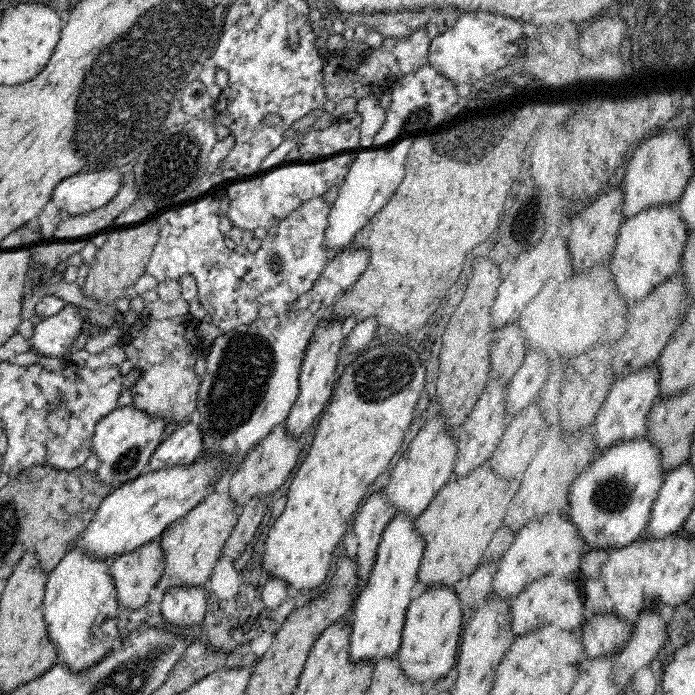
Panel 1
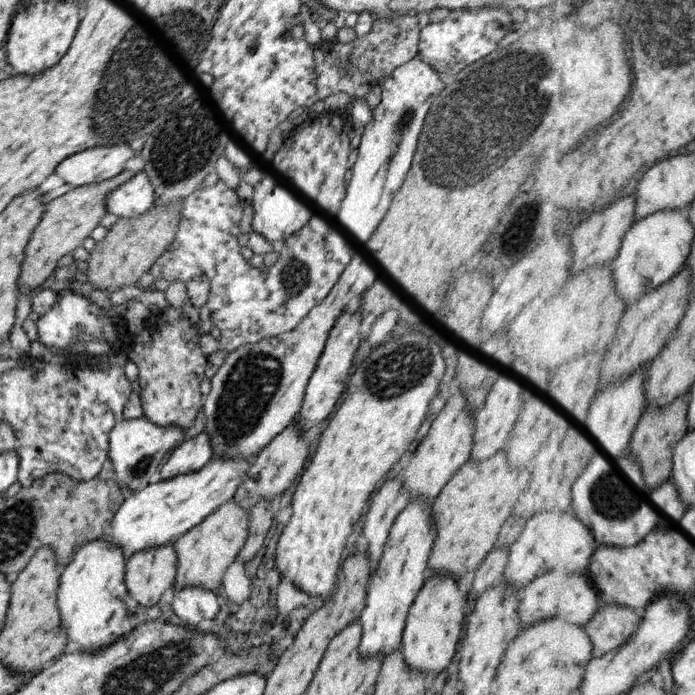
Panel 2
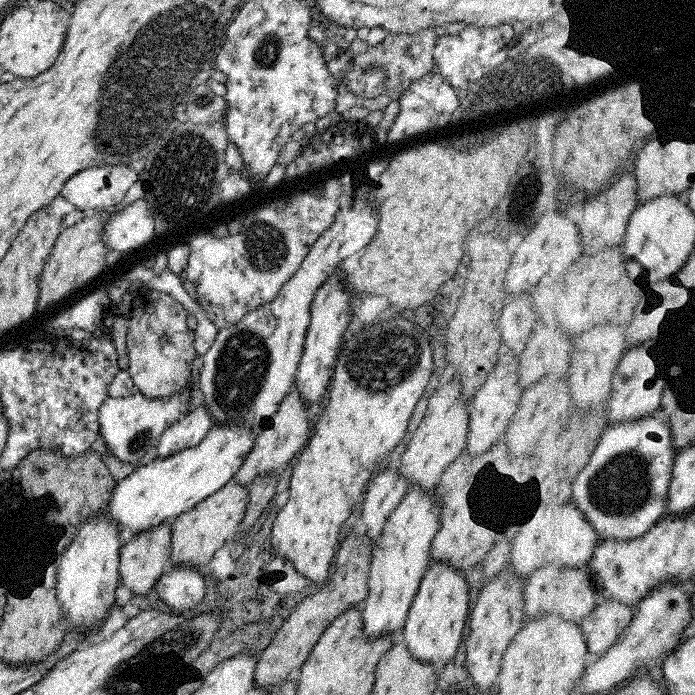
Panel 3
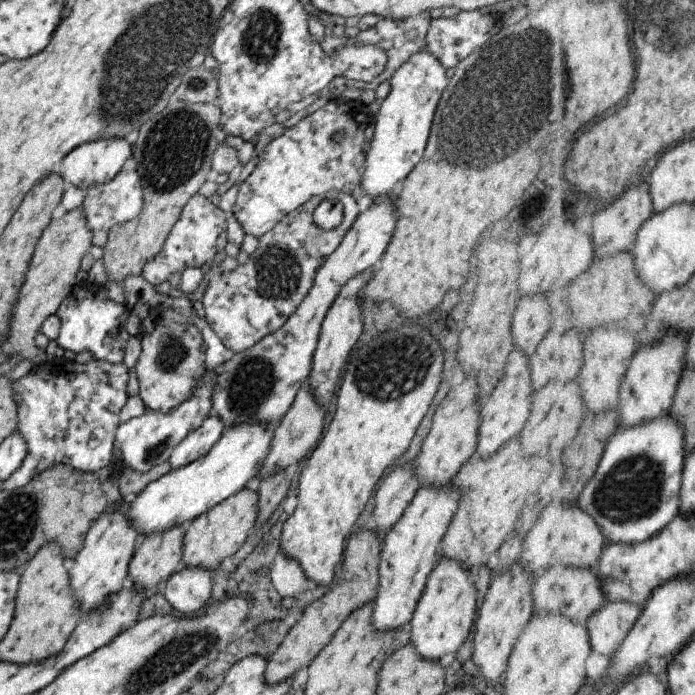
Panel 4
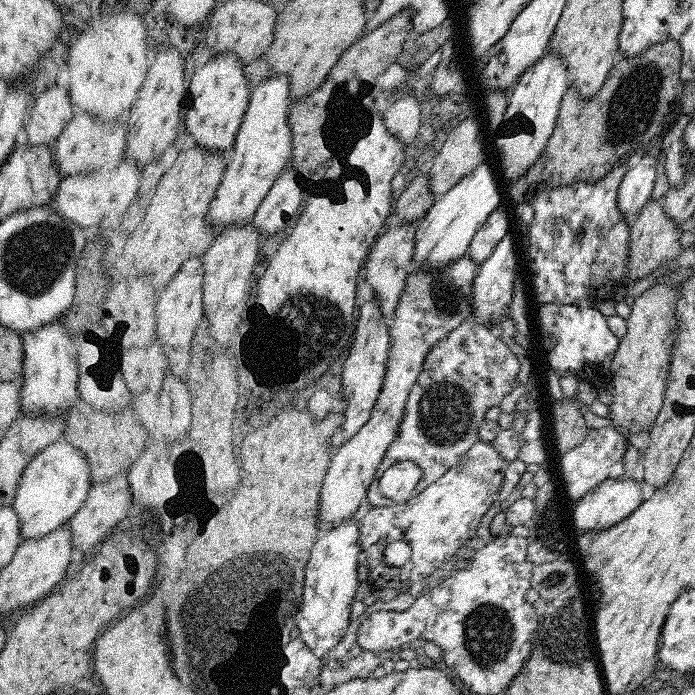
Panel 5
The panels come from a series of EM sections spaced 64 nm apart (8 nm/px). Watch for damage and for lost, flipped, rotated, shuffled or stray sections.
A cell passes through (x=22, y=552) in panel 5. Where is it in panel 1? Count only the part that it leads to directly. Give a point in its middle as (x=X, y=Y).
(x=661, y=173)

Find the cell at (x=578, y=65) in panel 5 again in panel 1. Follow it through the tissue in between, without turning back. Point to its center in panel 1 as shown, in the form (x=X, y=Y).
(x=21, y=650)

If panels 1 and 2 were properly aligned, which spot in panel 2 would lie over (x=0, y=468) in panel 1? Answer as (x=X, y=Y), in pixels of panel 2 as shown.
(x=10, y=478)

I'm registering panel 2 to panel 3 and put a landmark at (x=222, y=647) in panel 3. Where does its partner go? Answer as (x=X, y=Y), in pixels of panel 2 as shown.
(x=238, y=660)

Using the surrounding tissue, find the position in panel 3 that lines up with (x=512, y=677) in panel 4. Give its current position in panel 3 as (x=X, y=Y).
(x=510, y=673)

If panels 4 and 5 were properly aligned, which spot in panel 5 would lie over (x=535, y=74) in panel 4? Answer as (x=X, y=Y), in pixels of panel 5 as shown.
(x=203, y=646)

